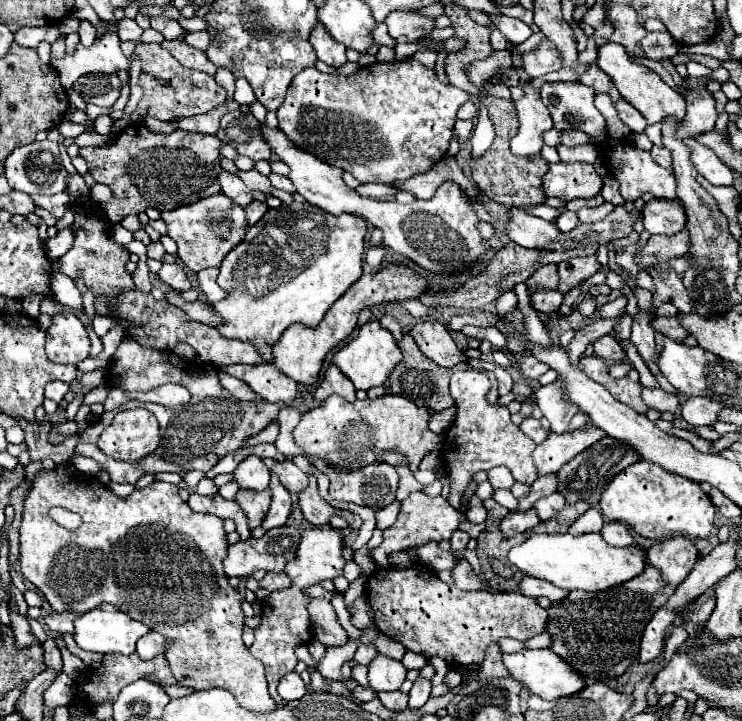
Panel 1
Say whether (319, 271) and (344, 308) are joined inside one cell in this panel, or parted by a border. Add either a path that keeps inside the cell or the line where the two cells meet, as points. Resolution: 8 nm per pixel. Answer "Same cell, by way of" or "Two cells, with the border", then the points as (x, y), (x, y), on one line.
Two cells, with the border (325, 315), (334, 305), (334, 302), (337, 302), (338, 298), (341, 298), (346, 293), (346, 290), (350, 289), (350, 286), (353, 286)

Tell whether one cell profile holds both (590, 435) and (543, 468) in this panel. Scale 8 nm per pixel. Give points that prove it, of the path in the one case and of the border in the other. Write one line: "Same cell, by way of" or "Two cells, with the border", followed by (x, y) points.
Same cell, by way of (549, 465)

